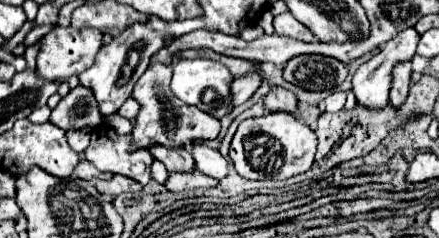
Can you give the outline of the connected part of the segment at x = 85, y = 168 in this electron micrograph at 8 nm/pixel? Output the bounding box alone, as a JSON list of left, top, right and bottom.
[74,160,112,180]

